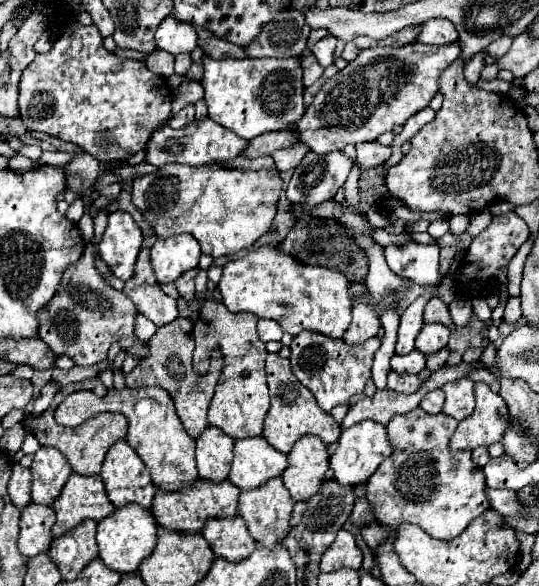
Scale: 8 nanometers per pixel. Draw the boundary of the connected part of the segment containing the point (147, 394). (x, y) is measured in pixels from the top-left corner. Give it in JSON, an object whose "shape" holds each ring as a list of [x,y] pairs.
{"shape":[[[144,387],[144,389],[114,389],[108,391],[104,399],[96,401],[74,401],[74,393],[68,395],[60,407],[56,409],[56,421],[60,425],[70,425],[78,427],[80,423],[92,419],[92,415],[106,413],[106,411],[120,411],[128,417],[130,429],[128,429],[128,445],[138,453],[138,457],[144,461],[148,467],[152,481],[156,487],[162,491],[182,491],[184,487],[190,487],[198,479],[198,469],[196,469],[196,459],[194,459],[194,449],[196,441],[184,431],[170,395],[164,389],[154,389],[154,387]]]}

